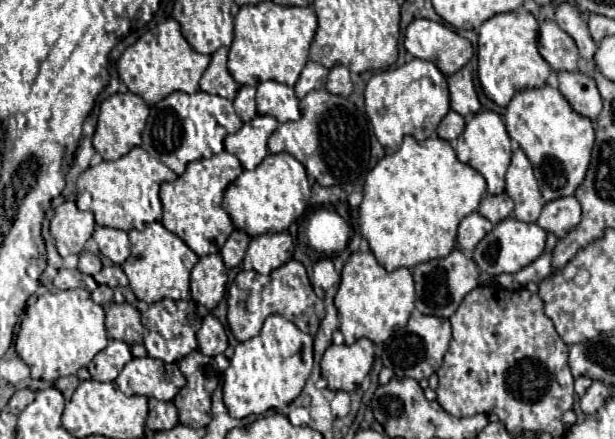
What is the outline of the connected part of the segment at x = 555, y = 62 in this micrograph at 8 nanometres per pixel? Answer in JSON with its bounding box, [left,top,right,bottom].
[539,20,577,72]

